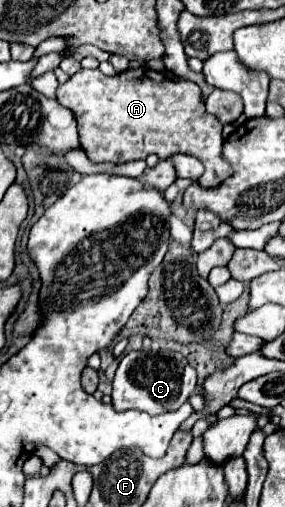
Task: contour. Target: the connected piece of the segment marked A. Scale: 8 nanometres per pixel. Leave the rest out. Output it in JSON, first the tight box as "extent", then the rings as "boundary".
{"extent":[58,67,234,187],"boundary":[[[148,67],[128,69],[106,77],[100,69],[82,69],[58,87],[58,103],[70,109],[78,121],[80,149],[92,163],[122,165],[156,153],[168,159],[174,153],[198,157],[206,171],[198,183],[218,187],[234,171],[222,157],[222,123],[210,115],[200,99],[200,87],[190,81],[172,81]]]}

